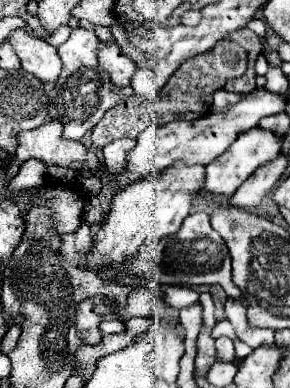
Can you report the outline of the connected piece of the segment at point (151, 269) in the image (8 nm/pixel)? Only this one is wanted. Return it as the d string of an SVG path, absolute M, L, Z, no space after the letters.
M205 212L189 214L179 232L169 238L159 240L157 244L147 244L139 250L137 256L129 258L123 264L123 270L135 276L153 278L161 284L181 284L181 286L201 286L201 284L219 284L227 296L235 296L243 308L247 308L247 300L243 292L231 280L231 254L227 252L225 240L211 228L209 216Z

